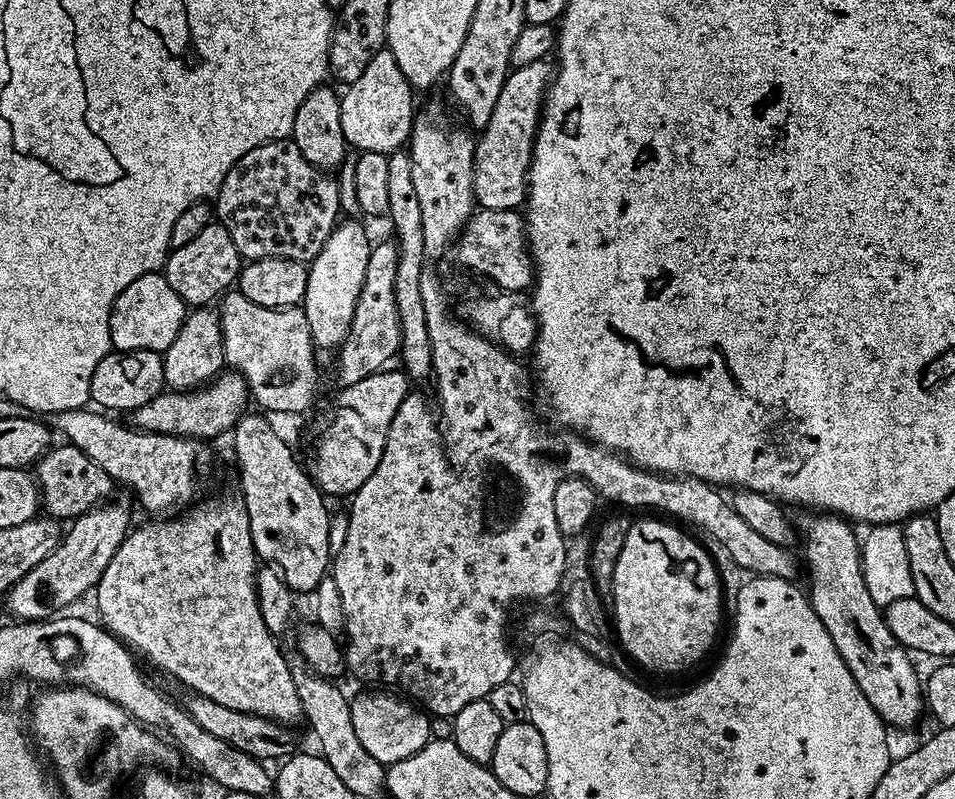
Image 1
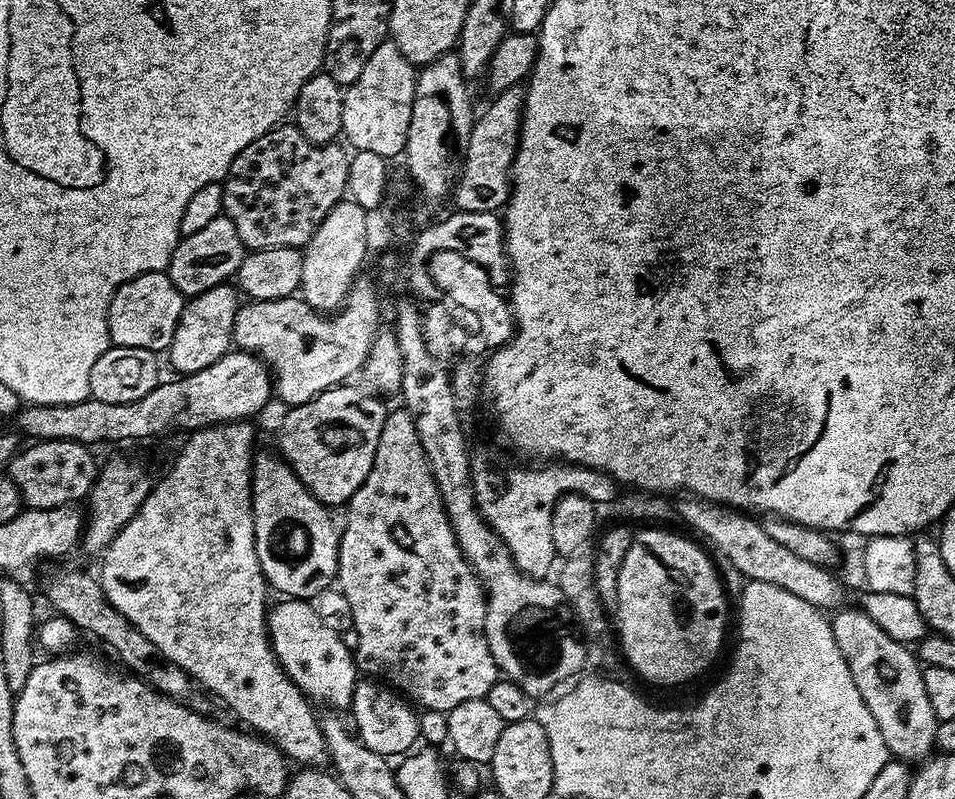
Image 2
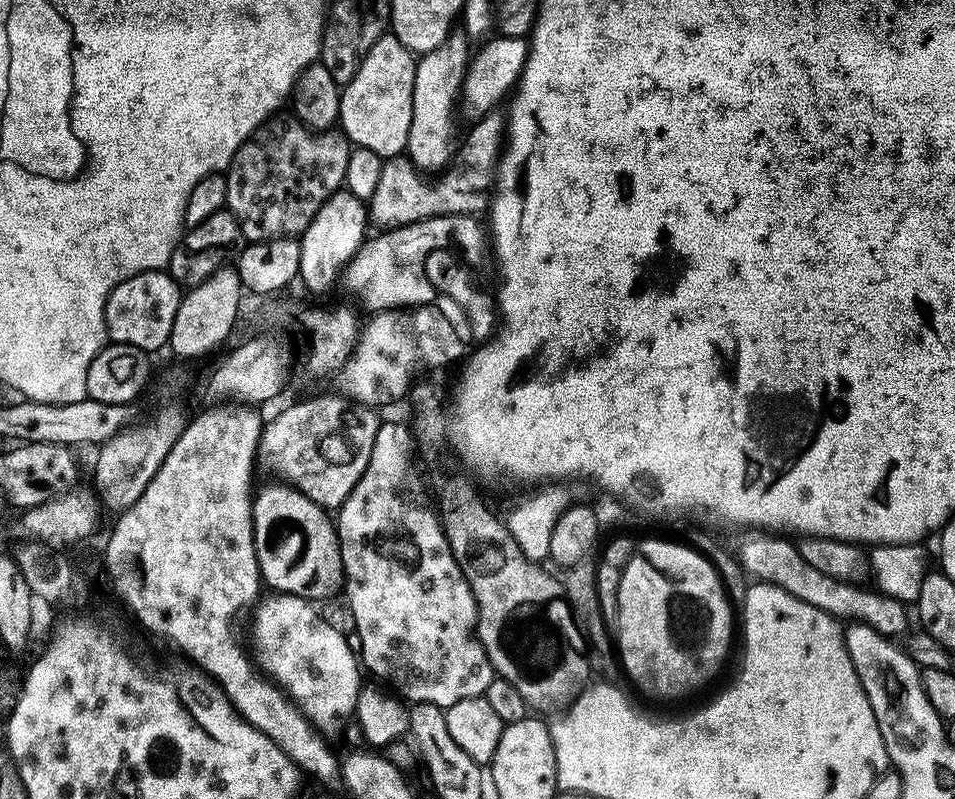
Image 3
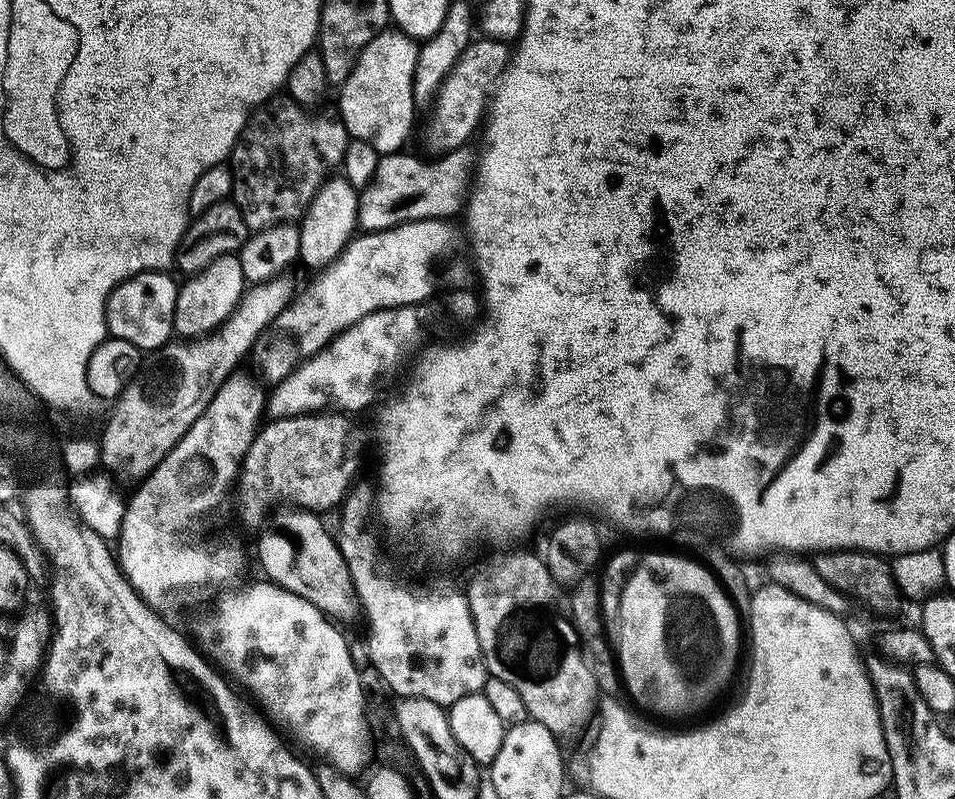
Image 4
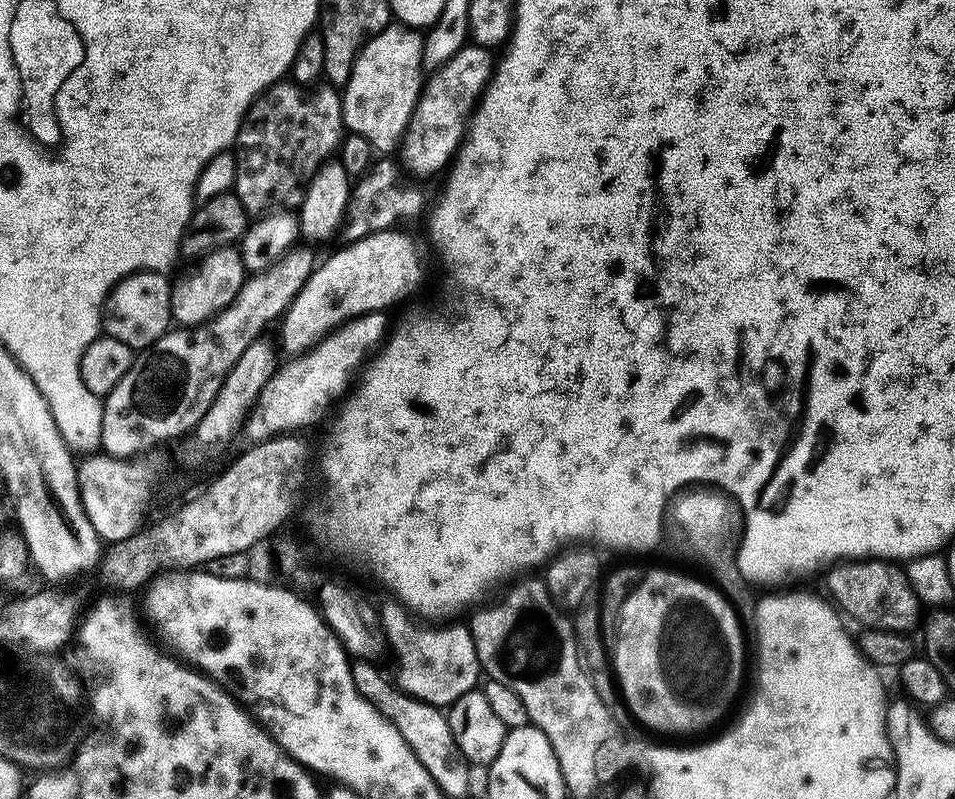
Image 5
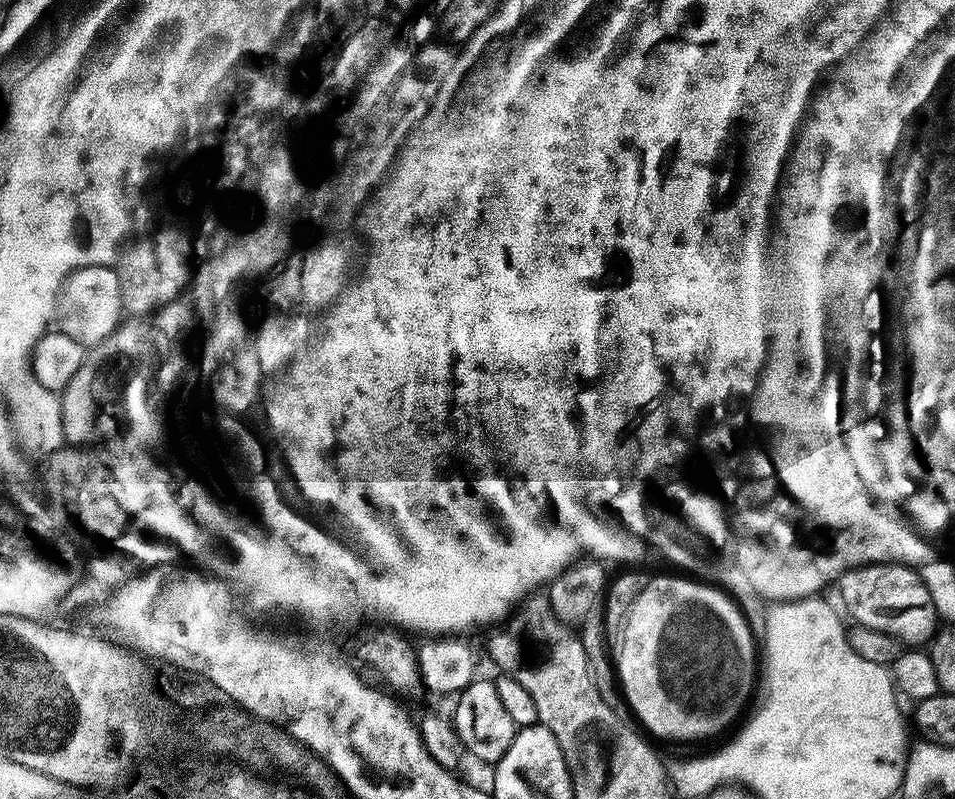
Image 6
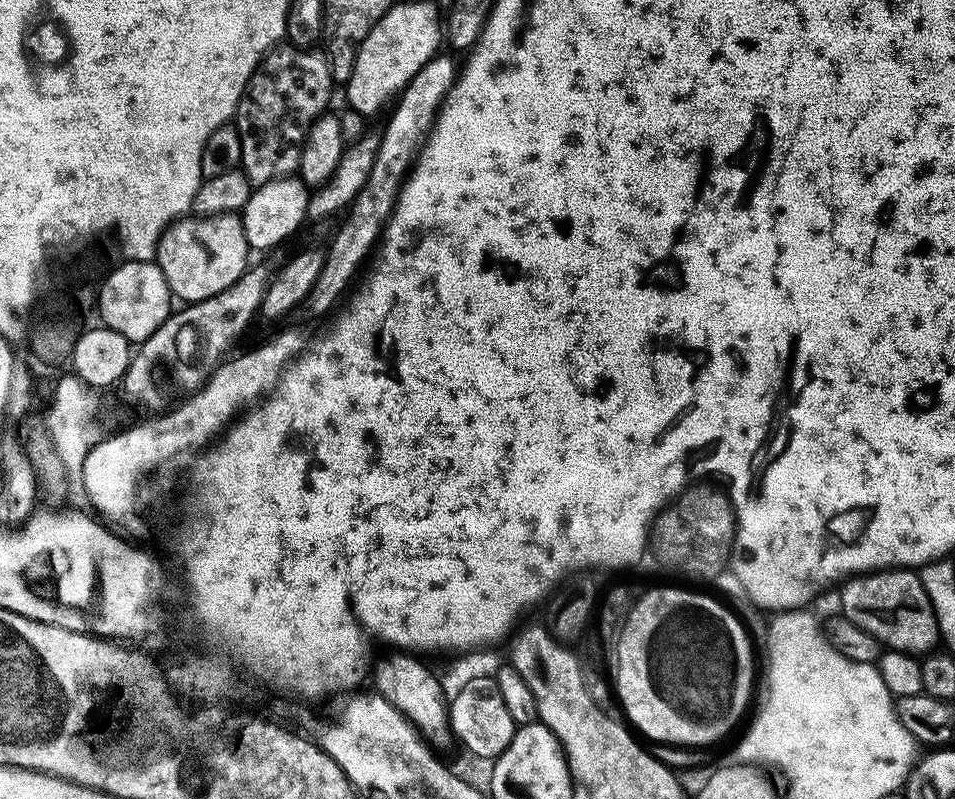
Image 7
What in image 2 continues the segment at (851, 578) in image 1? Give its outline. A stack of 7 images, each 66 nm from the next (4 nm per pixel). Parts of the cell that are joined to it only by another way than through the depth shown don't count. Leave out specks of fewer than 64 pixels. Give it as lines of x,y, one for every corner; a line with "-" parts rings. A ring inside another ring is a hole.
845,606
831,617
834,638
850,666
850,674
858,686
858,694
870,706
878,730
886,742
889,753
904,762
920,760
934,752
937,743
938,721
926,698
922,665
914,655
913,649
899,644
874,618
867,616
858,606

